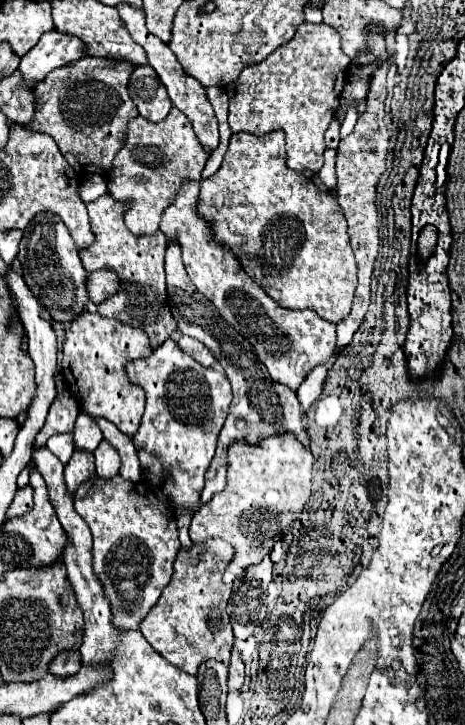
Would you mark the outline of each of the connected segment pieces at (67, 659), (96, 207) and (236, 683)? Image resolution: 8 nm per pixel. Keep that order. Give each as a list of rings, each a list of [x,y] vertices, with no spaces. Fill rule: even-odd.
[[[71,649],[71,651],[61,651],[57,655],[57,659],[53,659],[53,663],[49,665],[51,673],[53,675],[59,675],[59,677],[65,677],[65,675],[73,675],[81,669],[81,653]]]
[[[109,195],[87,203],[87,211],[95,241],[81,253],[83,267],[87,271],[115,269],[121,277],[121,289],[111,299],[105,299],[101,305],[97,305],[97,311],[103,317],[141,327],[149,335],[151,347],[159,347],[175,331],[175,319],[171,317],[165,293],[165,235],[161,235],[161,231],[157,231],[155,235],[133,235],[121,219],[121,207],[117,207],[117,203],[109,199]]]
[[[233,649],[231,661],[229,661],[229,691],[239,691],[245,681],[245,665],[239,657],[239,651]]]

